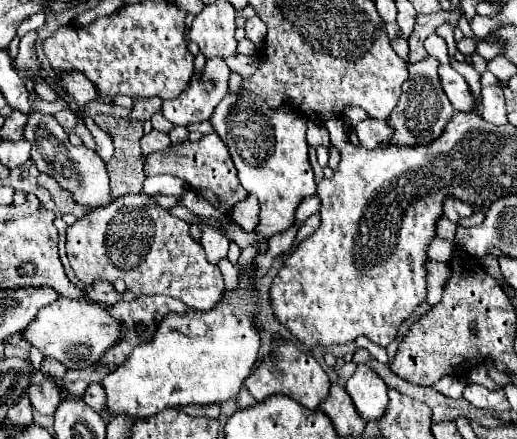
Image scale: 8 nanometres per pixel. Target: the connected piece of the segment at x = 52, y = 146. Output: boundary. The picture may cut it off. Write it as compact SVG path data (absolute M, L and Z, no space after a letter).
M30 115L32 121L28 121L26 129L24 129L24 139L28 139L34 149L32 149L32 161L38 165L40 171L52 175L64 189L68 189L74 197L74 201L78 201L80 205L88 205L92 209L96 207L104 207L108 203L112 203L112 197L110 197L110 187L108 187L108 175L106 175L106 165L104 161L96 155L96 151L80 145L80 147L72 147L70 141L68 141L68 133L58 125L58 121L52 117L52 115Z

